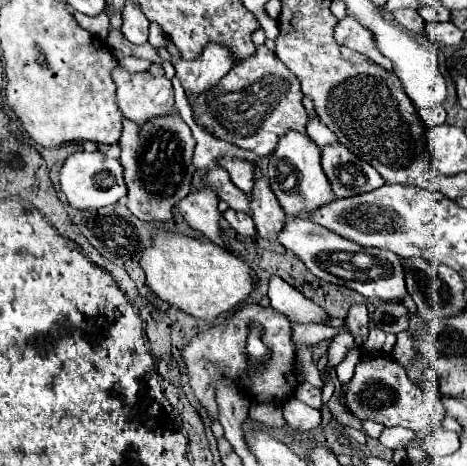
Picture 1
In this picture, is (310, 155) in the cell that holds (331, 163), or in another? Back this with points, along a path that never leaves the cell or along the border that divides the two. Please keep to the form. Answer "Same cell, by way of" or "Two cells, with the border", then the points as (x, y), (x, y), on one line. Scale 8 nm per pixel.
Two cells, with the border (321, 149), (320, 162), (322, 165), (322, 170), (324, 171), (324, 174), (328, 177), (329, 187), (331, 187), (335, 199)

